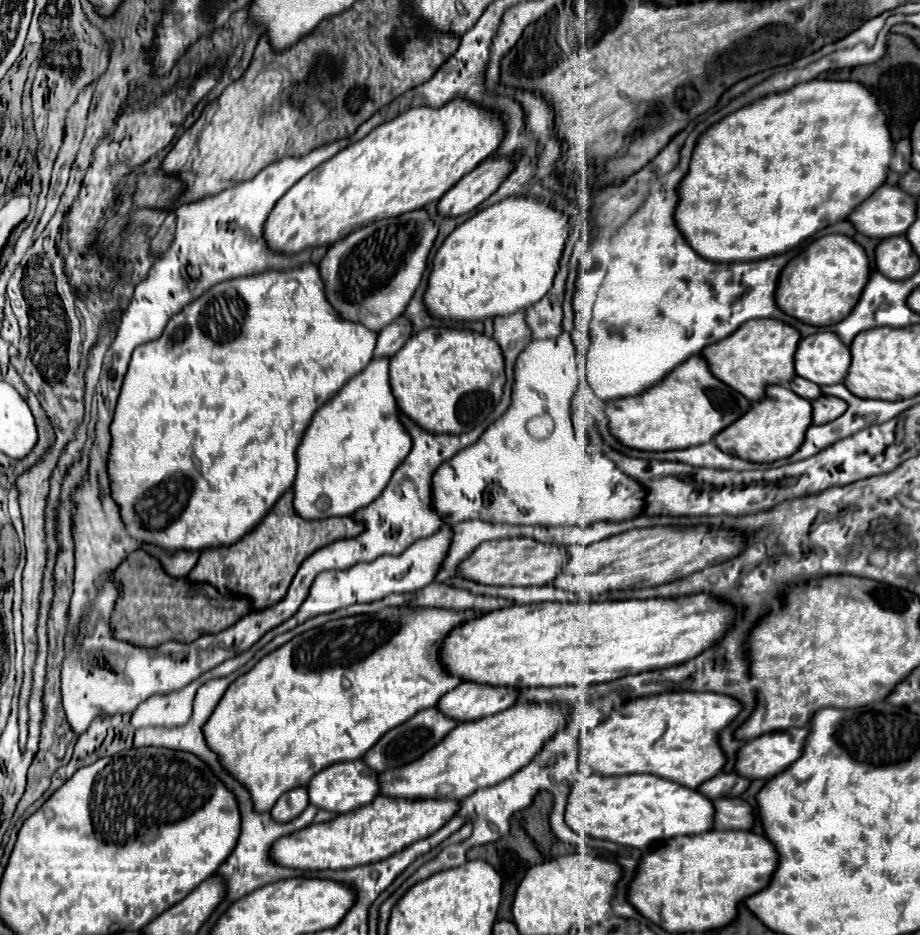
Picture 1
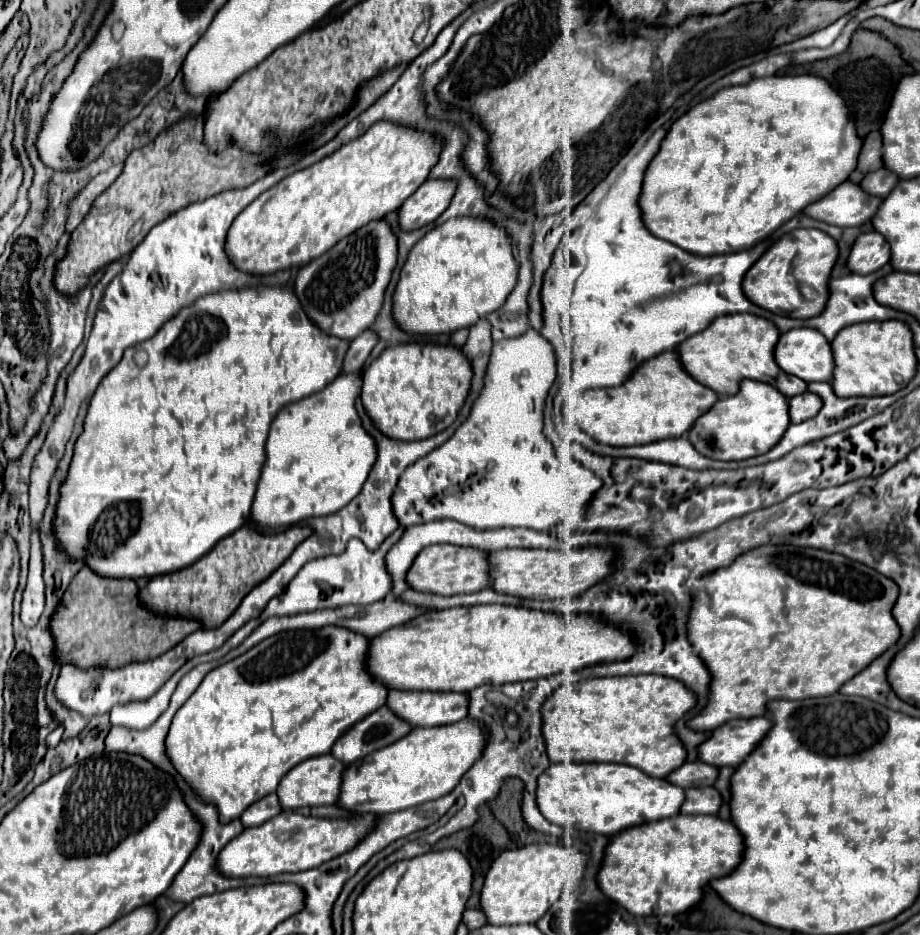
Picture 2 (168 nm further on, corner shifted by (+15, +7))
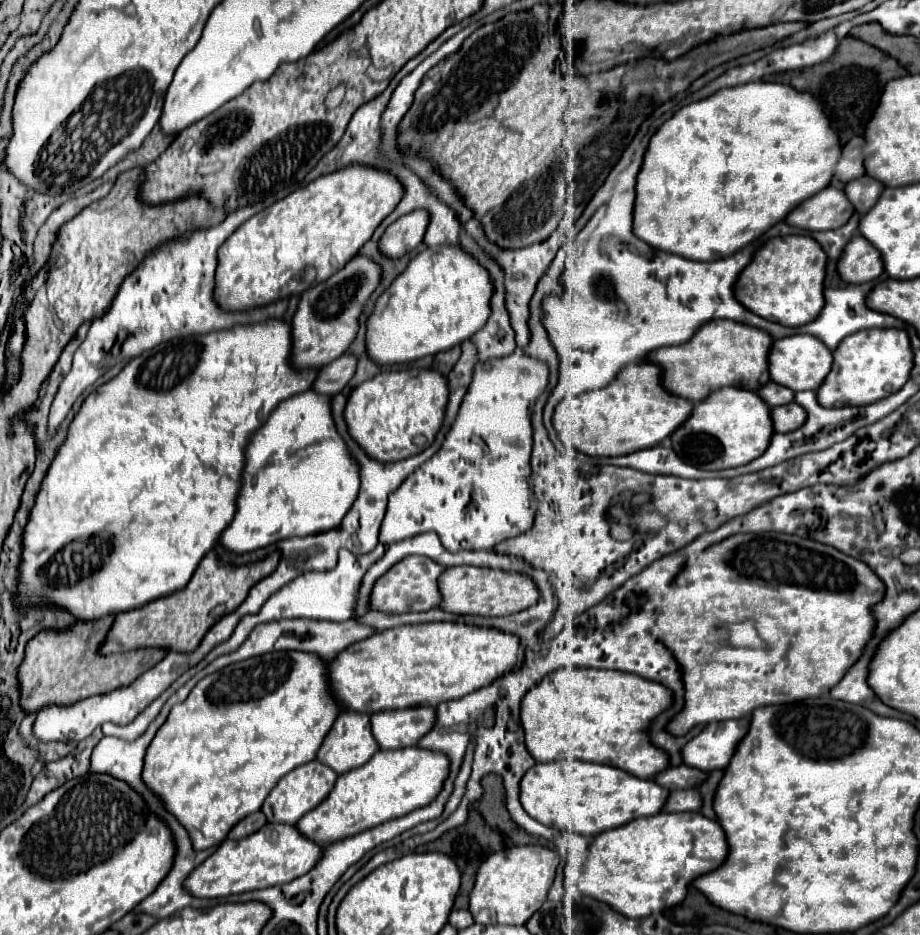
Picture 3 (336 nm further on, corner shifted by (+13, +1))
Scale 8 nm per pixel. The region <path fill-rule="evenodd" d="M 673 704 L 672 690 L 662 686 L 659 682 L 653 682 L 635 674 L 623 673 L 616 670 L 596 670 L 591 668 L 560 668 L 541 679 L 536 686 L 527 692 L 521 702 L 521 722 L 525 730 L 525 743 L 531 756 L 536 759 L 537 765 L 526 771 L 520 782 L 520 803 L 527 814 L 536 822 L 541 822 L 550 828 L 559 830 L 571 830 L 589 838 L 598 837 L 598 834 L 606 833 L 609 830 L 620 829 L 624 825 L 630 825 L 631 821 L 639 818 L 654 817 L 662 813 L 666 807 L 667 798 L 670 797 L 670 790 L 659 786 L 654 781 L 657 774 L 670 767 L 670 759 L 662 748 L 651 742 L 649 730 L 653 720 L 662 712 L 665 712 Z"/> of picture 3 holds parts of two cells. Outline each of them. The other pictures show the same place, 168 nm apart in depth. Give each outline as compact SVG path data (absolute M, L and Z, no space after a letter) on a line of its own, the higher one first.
M560 668L541 679L527 692L521 702L521 722L525 743L537 763L582 760L620 768L645 780L654 780L657 774L670 767L670 759L662 748L651 742L649 730L653 720L673 704L672 690L635 674L616 670L591 668Z
M575 759L537 763L526 771L520 782L520 803L531 818L552 829L571 830L589 838L598 837L598 834L609 830L620 829L639 818L654 817L662 813L669 797L670 790L662 788L654 780L633 776L620 768Z

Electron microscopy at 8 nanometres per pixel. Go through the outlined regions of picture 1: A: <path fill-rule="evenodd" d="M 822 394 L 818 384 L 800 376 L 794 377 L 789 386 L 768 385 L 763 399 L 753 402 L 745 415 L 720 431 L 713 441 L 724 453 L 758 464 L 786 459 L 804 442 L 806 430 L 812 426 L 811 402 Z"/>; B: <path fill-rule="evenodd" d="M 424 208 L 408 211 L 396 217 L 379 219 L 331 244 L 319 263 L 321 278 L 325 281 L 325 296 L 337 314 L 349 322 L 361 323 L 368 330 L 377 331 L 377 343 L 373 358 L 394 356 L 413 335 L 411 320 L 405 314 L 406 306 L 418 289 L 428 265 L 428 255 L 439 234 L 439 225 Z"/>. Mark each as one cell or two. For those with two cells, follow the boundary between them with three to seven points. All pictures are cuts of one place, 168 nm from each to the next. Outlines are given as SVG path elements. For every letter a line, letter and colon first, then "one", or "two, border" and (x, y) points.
A: two, border (788, 387), (799, 394), (810, 402)
B: two, border (404, 314), (402, 313), (394, 318), (378, 332)

